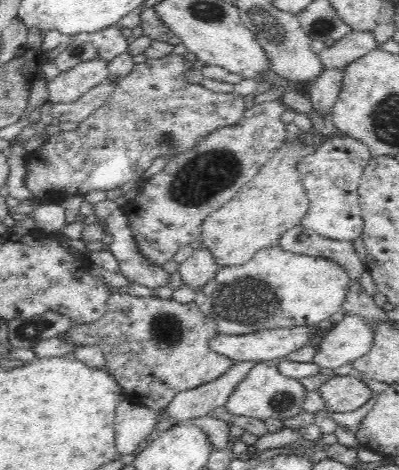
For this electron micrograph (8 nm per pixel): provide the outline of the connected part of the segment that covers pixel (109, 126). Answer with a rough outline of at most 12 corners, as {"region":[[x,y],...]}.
{"region":[[134,63],[23,158],[35,199],[122,187],[237,125],[241,94]]}

